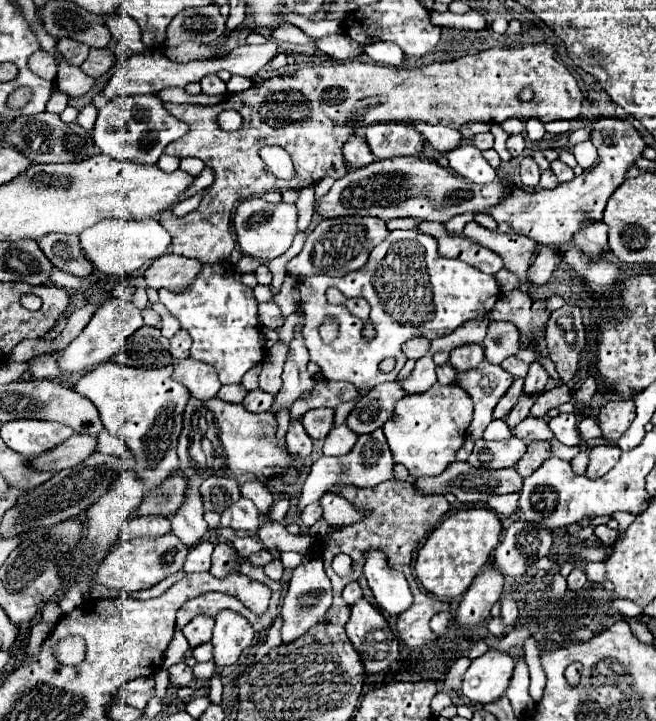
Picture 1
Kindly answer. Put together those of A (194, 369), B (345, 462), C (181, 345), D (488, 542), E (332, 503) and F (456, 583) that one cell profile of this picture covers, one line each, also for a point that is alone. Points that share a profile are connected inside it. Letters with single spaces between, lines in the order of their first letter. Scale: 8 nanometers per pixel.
A
B
C
D F
E

